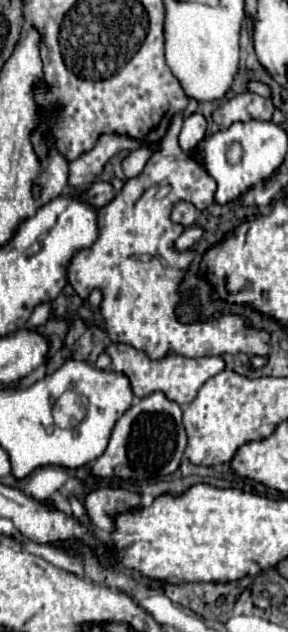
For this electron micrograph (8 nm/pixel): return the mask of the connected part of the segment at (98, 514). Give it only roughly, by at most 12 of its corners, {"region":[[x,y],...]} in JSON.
{"region":[[98,487],[84,497],[88,517],[106,533],[112,515],[142,503],[120,487]]}

